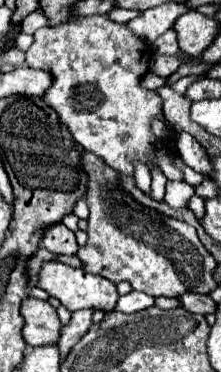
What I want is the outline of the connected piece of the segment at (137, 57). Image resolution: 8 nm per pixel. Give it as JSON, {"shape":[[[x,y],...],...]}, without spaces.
{"shape":[[[87,16],[71,24],[45,26],[35,32],[35,42],[31,44],[25,56],[27,56],[29,68],[49,70],[49,74],[53,74],[53,86],[45,90],[43,100],[59,114],[61,122],[69,128],[71,136],[85,150],[105,158],[105,162],[111,168],[115,168],[119,174],[125,174],[125,176],[133,174],[133,160],[139,158],[145,164],[149,160],[157,162],[169,180],[183,180],[181,172],[169,160],[171,152],[175,152],[175,138],[171,136],[169,142],[165,142],[155,138],[149,130],[153,116],[161,110],[161,104],[163,104],[161,96],[155,90],[143,90],[139,86],[139,78],[147,72],[153,50],[149,50],[147,54],[145,42],[133,36],[123,24],[111,22],[107,16]]]}

